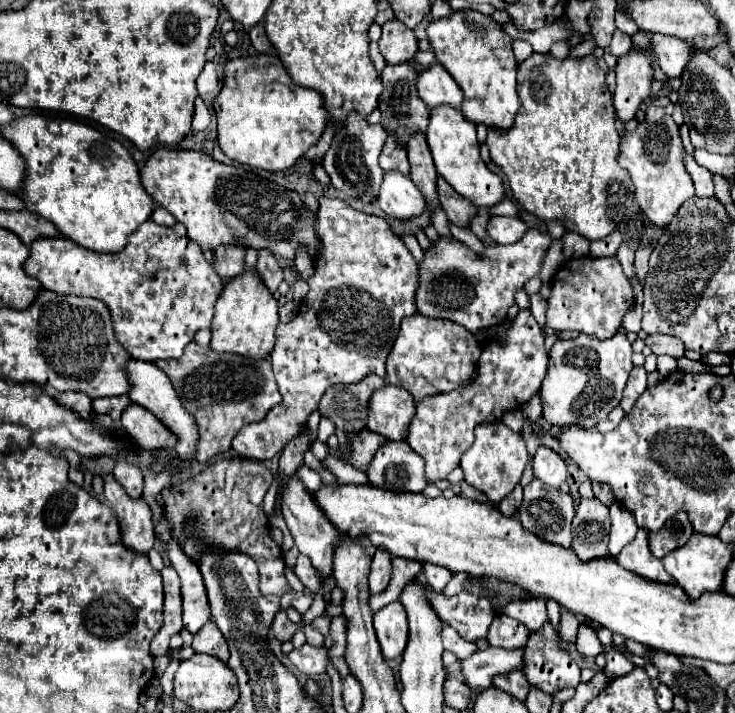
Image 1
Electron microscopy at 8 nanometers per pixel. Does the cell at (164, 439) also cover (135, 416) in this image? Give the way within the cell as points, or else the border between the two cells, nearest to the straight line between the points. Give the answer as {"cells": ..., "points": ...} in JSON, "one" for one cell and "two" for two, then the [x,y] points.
{"cells":"one","points":[[160,432]]}

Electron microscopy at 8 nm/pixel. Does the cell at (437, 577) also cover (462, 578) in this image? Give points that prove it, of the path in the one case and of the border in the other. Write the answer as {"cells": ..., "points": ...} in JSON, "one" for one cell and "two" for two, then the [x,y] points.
{"cells":"two","points":[[442,592],[446,588],[446,585],[448,585],[448,583],[450,582],[450,579],[452,578],[453,574]]}

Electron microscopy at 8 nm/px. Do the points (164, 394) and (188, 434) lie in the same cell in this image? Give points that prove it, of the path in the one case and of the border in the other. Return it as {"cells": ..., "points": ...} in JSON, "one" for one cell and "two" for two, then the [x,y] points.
{"cells":"one","points":[[174,408]]}

